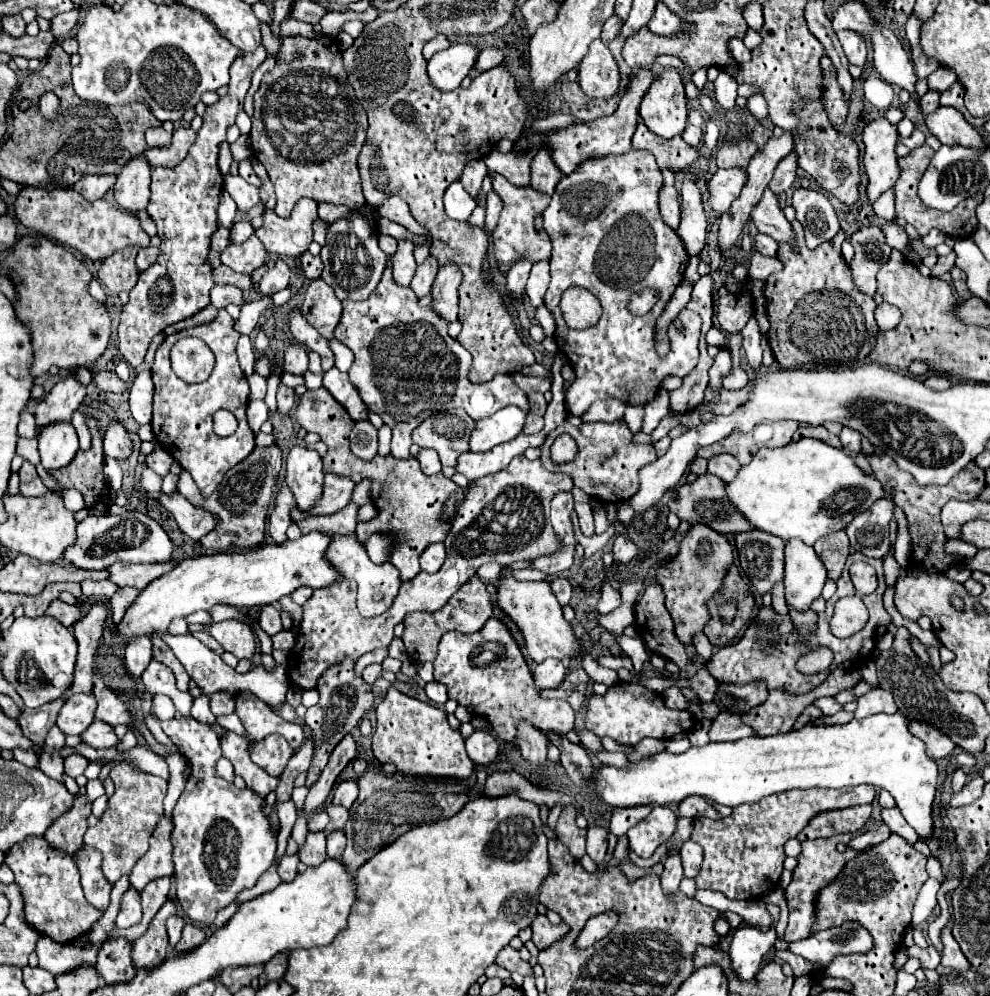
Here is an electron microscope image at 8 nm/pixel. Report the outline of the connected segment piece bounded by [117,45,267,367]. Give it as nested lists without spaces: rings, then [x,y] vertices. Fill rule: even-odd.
[[[259,45],[259,49],[255,49],[255,53],[243,53],[241,51],[241,55],[231,65],[229,93],[225,97],[221,97],[215,105],[207,107],[207,111],[203,115],[203,127],[199,129],[197,139],[195,139],[193,147],[189,149],[187,157],[173,169],[163,169],[163,167],[153,169],[151,201],[147,205],[147,211],[155,219],[157,229],[159,229],[159,237],[163,239],[163,243],[161,243],[159,261],[153,267],[139,273],[137,285],[129,291],[129,303],[121,311],[121,321],[119,321],[119,329],[117,329],[119,331],[119,351],[131,367],[137,367],[143,363],[149,341],[157,333],[161,333],[165,327],[169,327],[181,319],[195,315],[197,311],[201,311],[209,303],[209,291],[213,287],[213,279],[211,279],[211,267],[205,263],[205,257],[209,253],[211,235],[217,229],[217,205],[219,205],[219,195],[223,189],[223,175],[219,173],[219,167],[217,167],[219,143],[225,141],[225,129],[229,125],[233,125],[237,113],[243,111],[243,99],[245,99],[245,93],[249,89],[251,75],[265,61],[265,57],[267,57],[267,51],[263,45]]]

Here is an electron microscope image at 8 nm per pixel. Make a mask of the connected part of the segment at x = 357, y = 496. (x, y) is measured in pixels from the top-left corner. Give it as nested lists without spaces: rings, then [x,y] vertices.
[[[363,479],[357,487],[355,487],[355,493],[353,493],[353,503],[357,505],[363,505],[363,503],[371,503],[371,479]]]

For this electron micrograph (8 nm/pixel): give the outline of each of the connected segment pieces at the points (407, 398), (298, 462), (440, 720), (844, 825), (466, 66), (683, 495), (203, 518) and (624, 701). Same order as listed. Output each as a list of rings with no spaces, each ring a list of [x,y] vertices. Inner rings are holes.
[[[387,255],[387,269],[367,301],[343,301],[343,317],[335,329],[335,339],[355,353],[355,361],[349,369],[351,383],[367,409],[377,413],[393,431],[391,455],[407,459],[411,431],[431,413],[439,413],[439,409],[461,407],[475,421],[489,417],[507,405],[529,411],[527,395],[509,375],[497,375],[481,385],[467,381],[471,355],[447,333],[449,323],[433,311],[433,307],[423,307],[409,287],[395,283],[391,259],[393,255]]]
[[[293,447],[287,455],[285,481],[295,495],[301,511],[313,509],[323,495],[323,461],[321,455],[307,447]]]
[[[391,687],[385,699],[377,705],[377,725],[373,733],[373,755],[379,763],[393,763],[397,767],[395,775],[413,775],[413,777],[451,777],[451,779],[469,779],[475,771],[475,765],[465,753],[463,737],[447,721],[447,713],[435,705],[423,703],[419,699],[407,697],[395,687]]]
[[[857,805],[857,807],[819,813],[797,835],[797,839],[805,841],[805,839],[817,839],[817,837],[831,837],[837,833],[855,833],[867,823],[869,815],[871,815],[871,805]]]
[[[455,43],[449,49],[435,53],[427,65],[431,85],[435,85],[439,91],[457,89],[473,69],[475,57],[477,49],[469,43]]]
[[[709,473],[697,477],[693,483],[683,483],[681,487],[677,487],[675,497],[669,501],[669,511],[673,511],[681,521],[687,521],[691,525],[703,523],[723,535],[735,535],[735,533],[753,529],[729,503],[729,499],[725,495],[725,483],[719,477],[709,475]]]
[[[161,493],[159,503],[175,517],[179,529],[193,539],[201,539],[217,525],[215,523],[217,519],[211,513],[193,507],[181,493],[173,493],[173,495]]]
[[[621,682],[611,685],[603,697],[592,694],[587,706],[585,727],[597,737],[611,737],[621,745],[637,745],[645,737],[671,739],[673,735],[687,733],[693,727],[693,719],[685,711],[669,709],[661,695],[655,695],[640,685]]]

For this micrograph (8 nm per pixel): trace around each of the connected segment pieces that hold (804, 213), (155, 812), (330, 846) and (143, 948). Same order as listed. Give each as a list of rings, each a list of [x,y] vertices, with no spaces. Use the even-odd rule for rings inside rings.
[[[799,187],[793,191],[793,207],[797,211],[799,223],[805,229],[809,249],[815,249],[817,245],[829,241],[837,233],[837,213],[825,193]]]
[[[115,765],[109,777],[115,783],[115,793],[113,797],[109,797],[107,809],[99,823],[87,829],[83,845],[103,853],[101,871],[107,877],[107,881],[115,885],[117,879],[131,875],[135,861],[139,861],[139,857],[147,853],[151,833],[155,831],[155,825],[163,819],[163,799],[167,793],[167,781],[151,773],[139,773],[139,769],[133,771],[131,765]],[[117,849],[123,849],[123,853],[117,855]]]
[[[333,831],[327,837],[327,857],[329,859],[341,859],[343,849],[345,849],[345,833],[343,831]]]
[[[167,899],[167,903],[157,911],[153,917],[149,929],[133,941],[133,963],[135,967],[155,967],[167,957],[167,931],[165,931],[165,921],[177,913],[177,905],[173,899]]]

